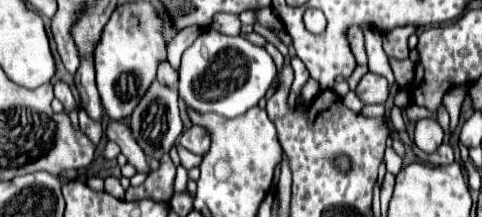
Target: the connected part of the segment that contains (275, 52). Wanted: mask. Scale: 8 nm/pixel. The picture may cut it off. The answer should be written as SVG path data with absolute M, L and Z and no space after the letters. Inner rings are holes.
M271 43L265 44L265 49L267 50L267 52L271 55L271 57L273 58L275 65L277 67L277 86L276 89L279 87L280 84L280 80L279 80L279 72L281 71L281 68L283 67L284 64L284 57L283 55L279 52L279 50Z

